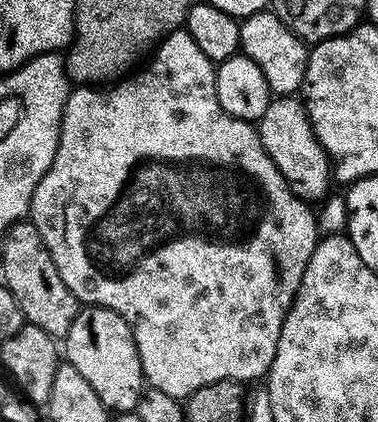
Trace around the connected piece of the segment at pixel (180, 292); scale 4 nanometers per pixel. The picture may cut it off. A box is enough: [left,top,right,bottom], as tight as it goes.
[29,28,321,400]

